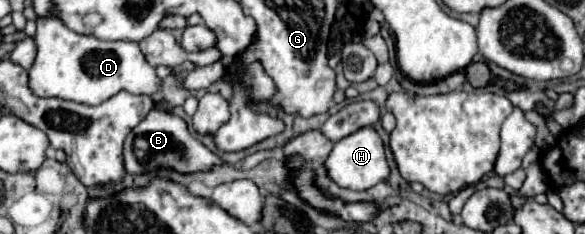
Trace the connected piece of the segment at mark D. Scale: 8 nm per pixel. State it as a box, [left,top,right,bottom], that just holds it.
[29,18,163,104]

